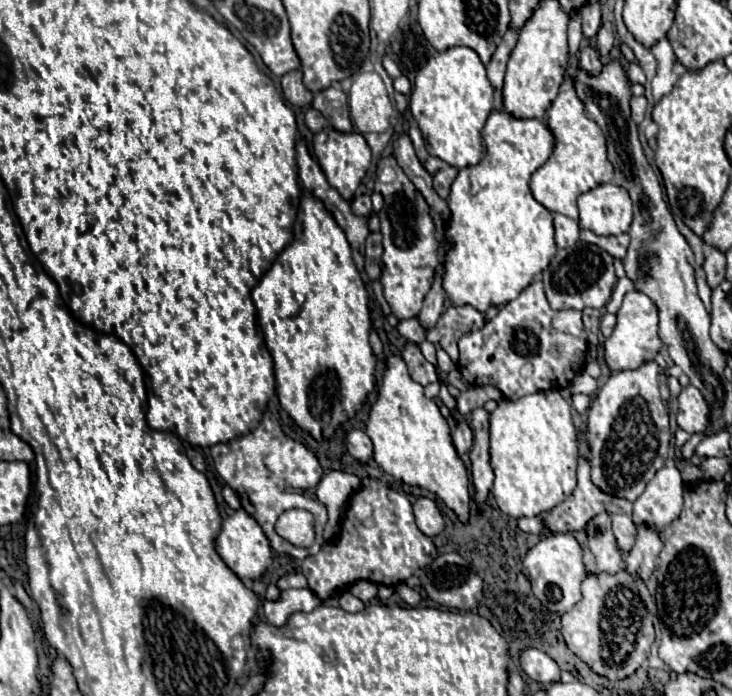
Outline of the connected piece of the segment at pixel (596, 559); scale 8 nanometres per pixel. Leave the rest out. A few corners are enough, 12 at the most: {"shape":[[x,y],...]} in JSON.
{"shape":[[612,516],[588,522],[584,566],[588,574],[624,568],[612,534]]}

